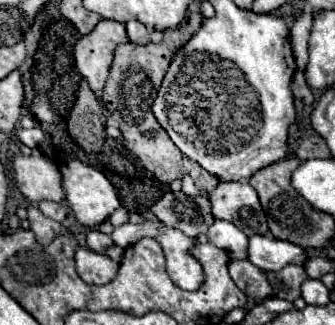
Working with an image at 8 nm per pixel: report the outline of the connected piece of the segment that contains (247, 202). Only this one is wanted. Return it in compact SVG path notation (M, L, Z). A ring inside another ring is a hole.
M224 181L210 195L212 213L240 227L248 237L268 233L266 215L258 201L256 189L248 181Z

